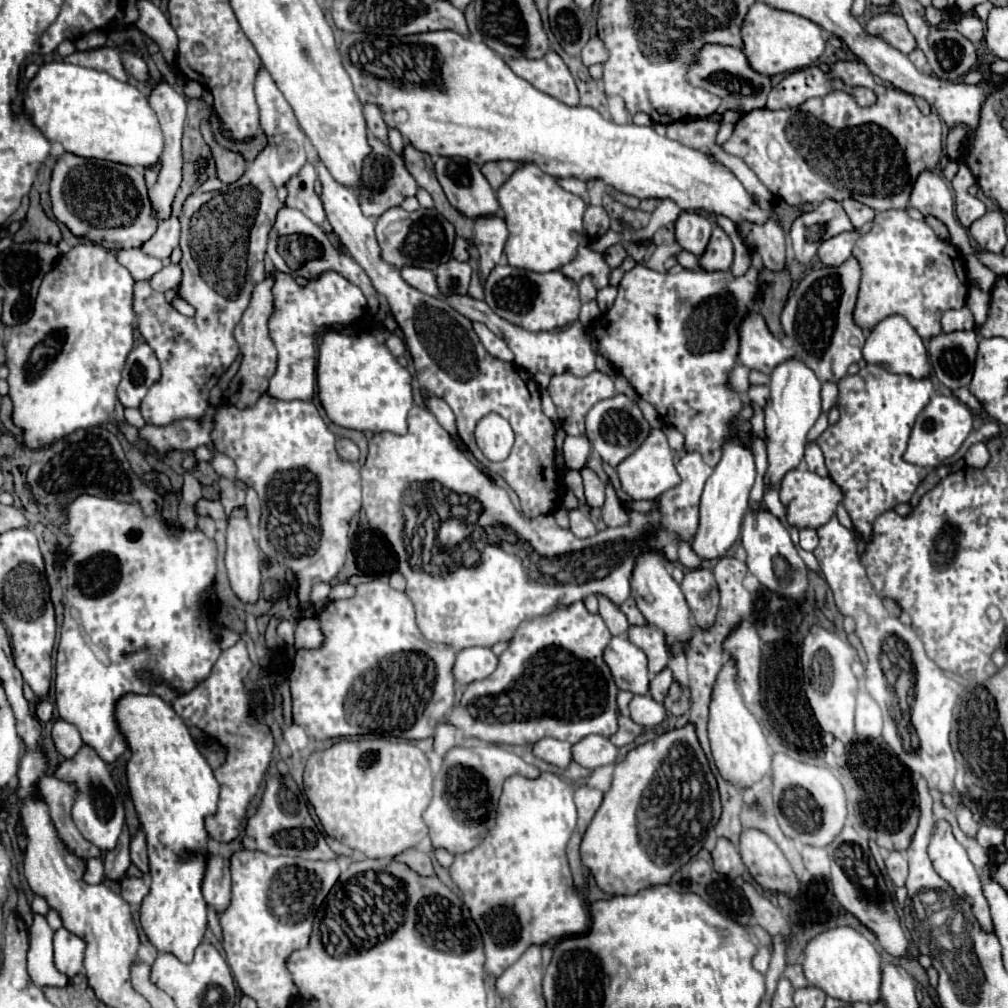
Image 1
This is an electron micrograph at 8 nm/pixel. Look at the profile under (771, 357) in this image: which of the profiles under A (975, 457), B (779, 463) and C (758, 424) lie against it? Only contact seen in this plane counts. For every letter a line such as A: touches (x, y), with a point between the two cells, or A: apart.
A: apart
B: touches (780, 363)
C: apart

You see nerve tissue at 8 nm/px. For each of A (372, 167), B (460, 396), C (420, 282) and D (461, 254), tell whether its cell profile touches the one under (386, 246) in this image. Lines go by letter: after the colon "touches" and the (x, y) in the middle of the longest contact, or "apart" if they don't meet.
A: touches (387, 210)
B: touches (379, 249)
C: touches (416, 266)
D: touches (453, 246)

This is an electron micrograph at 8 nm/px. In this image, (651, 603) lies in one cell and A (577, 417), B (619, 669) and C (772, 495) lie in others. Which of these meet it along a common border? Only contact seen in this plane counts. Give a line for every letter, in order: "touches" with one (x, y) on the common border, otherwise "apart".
A: apart
B: apart
C: apart

